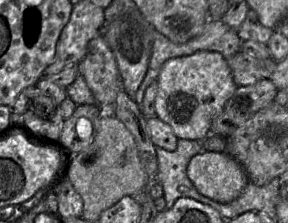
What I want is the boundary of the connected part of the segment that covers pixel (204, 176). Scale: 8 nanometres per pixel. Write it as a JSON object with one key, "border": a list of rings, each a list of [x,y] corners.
{"border":[[[224,152],[194,155],[187,165],[187,176],[198,192],[220,203],[237,199],[248,184],[243,167]]]}

